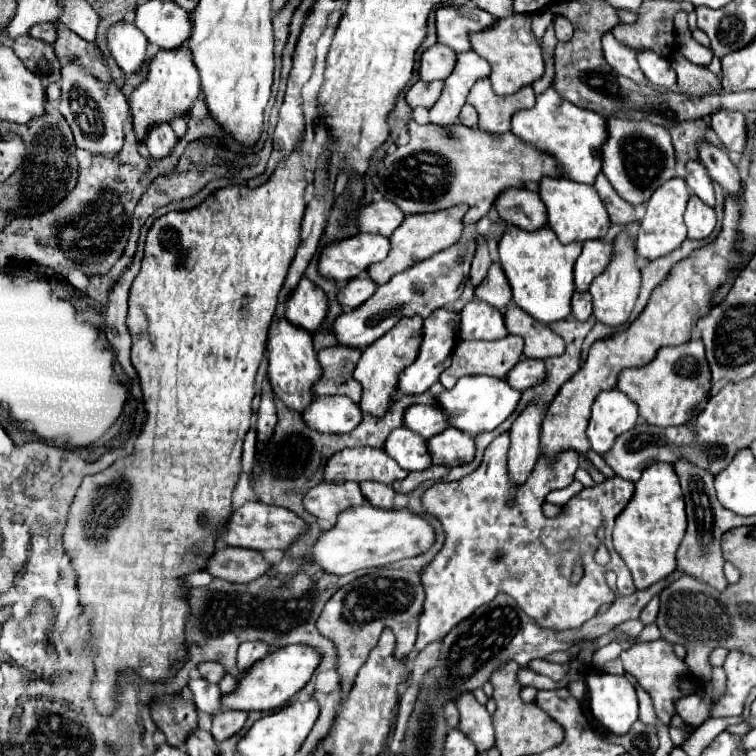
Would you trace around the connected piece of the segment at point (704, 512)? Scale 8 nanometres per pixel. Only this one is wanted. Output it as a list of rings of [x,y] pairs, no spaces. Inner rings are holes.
[[[676,460],[674,470],[680,478],[684,500],[686,500],[686,514],[688,514],[688,528],[684,534],[684,540],[678,548],[678,568],[684,570],[684,574],[696,576],[716,590],[726,588],[726,578],[722,572],[724,558],[720,552],[720,538],[726,530],[742,526],[742,524],[752,524],[752,520],[744,516],[736,516],[734,512],[728,512],[716,498],[714,492],[714,476],[708,476],[704,468],[696,468],[696,464],[688,464],[688,460]]]

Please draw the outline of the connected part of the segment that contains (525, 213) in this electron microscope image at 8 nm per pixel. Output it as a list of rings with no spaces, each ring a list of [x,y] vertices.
[[[530,188],[504,190],[496,198],[494,208],[504,222],[520,226],[524,230],[536,230],[546,224],[546,206]]]

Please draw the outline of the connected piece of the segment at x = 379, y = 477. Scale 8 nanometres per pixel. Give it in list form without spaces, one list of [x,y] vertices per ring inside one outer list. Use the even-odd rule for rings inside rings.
[[[346,448],[332,458],[324,466],[324,482],[340,484],[346,480],[362,482],[376,480],[382,484],[392,484],[396,480],[404,480],[408,470],[400,468],[396,460],[384,454],[382,448]]]

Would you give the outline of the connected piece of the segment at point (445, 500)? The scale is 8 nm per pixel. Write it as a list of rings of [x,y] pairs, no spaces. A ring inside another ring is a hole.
[[[502,432],[500,436],[492,440],[492,444],[488,444],[480,466],[472,474],[456,482],[436,482],[430,488],[426,488],[420,498],[424,510],[442,522],[446,542],[442,550],[420,570],[420,582],[424,586],[426,600],[420,612],[420,620],[418,620],[416,650],[422,650],[426,644],[444,638],[452,630],[452,626],[468,618],[482,604],[488,604],[490,600],[494,600],[498,592],[506,592],[512,596],[518,602],[518,606],[536,624],[544,628],[563,631],[580,628],[586,620],[596,616],[602,604],[614,600],[616,592],[606,584],[606,572],[612,570],[618,574],[618,582],[616,582],[618,594],[626,596],[636,590],[636,586],[632,584],[632,574],[628,572],[628,566],[624,564],[622,556],[612,546],[614,518],[628,504],[634,492],[634,484],[618,476],[606,478],[604,482],[594,484],[592,488],[584,488],[582,492],[572,496],[562,506],[556,518],[546,518],[542,514],[542,504],[544,504],[546,494],[550,490],[564,488],[572,482],[574,472],[580,466],[580,456],[572,450],[566,450],[560,456],[540,456],[528,480],[524,484],[512,484],[508,476],[508,448],[510,448],[510,432]],[[602,522],[604,522],[604,544],[612,556],[608,566],[600,566],[594,560],[596,548],[600,544],[600,536],[594,530],[598,530]],[[578,560],[584,562],[584,576],[580,578],[578,584],[572,584],[570,578],[572,578],[574,564]]]

